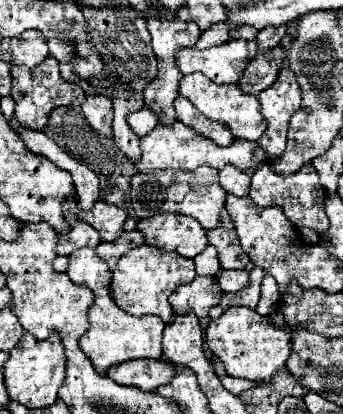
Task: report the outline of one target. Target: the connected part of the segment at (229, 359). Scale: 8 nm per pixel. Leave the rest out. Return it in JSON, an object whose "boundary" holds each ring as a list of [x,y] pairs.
{"boundary":[[[232,306],[220,318],[212,320],[204,330],[204,340],[210,352],[224,364],[228,376],[256,382],[270,380],[280,368],[284,368],[292,352],[290,328],[274,328],[266,316],[244,306]]]}

